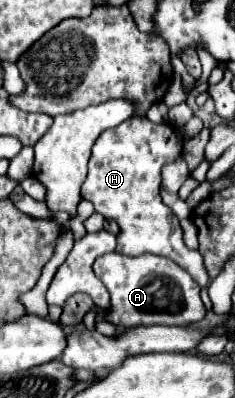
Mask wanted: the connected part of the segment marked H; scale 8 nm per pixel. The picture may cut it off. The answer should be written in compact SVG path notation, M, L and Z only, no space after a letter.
M132 117L124 123L120 123L114 129L104 131L98 141L92 147L92 157L90 157L90 165L88 165L88 177L82 185L82 197L88 199L94 205L94 211L104 215L110 221L116 221L120 227L118 233L118 245L116 245L116 253L120 255L142 255L142 253L154 253L154 255L162 255L172 259L174 263L178 263L180 267L184 267L198 283L200 287L208 285L208 275L202 263L202 255L198 251L190 251L184 247L183 231L180 226L178 217L172 213L172 209L168 205L162 203L160 199L160 169L164 163L176 159L180 155L180 145L176 139L176 131L172 125L168 123L152 123L146 117Z

